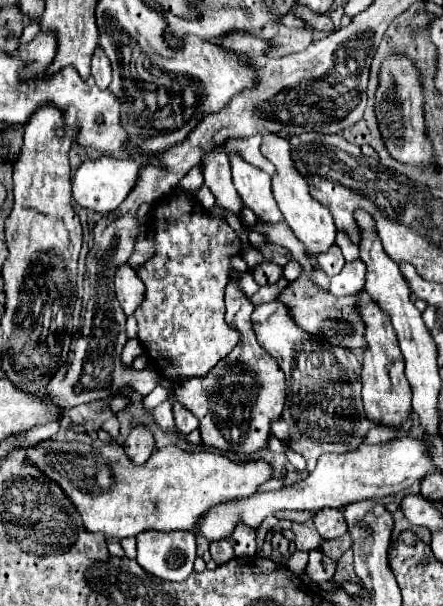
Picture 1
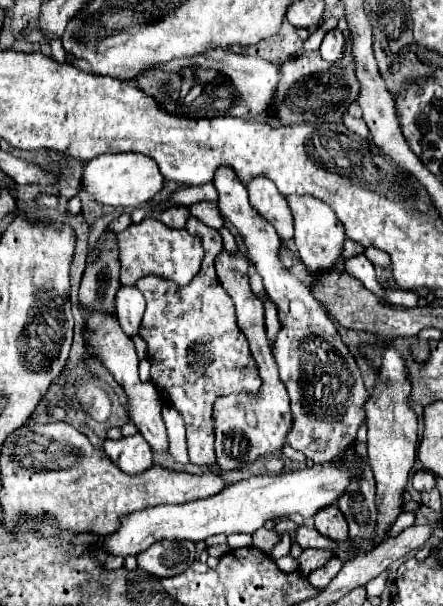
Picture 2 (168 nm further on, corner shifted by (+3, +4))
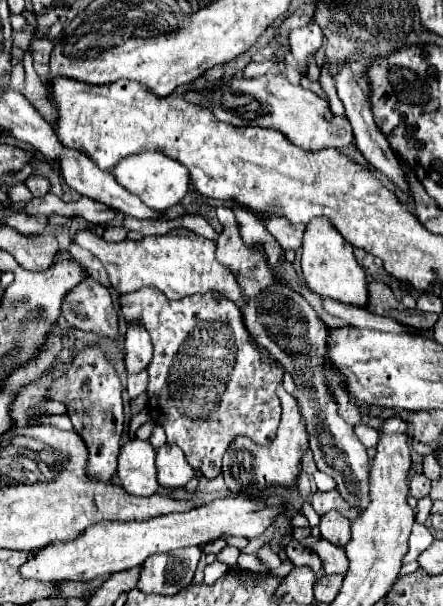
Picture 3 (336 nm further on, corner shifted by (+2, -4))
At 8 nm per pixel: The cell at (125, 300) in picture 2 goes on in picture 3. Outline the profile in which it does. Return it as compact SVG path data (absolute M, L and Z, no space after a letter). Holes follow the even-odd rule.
M127 323L127 333L125 333L125 365L127 373L139 373L143 367L149 365L151 361L151 339L147 335L147 329L143 323Z

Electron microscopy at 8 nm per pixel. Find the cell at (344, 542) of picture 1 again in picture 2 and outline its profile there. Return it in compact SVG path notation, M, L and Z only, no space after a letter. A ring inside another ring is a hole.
M304 549L302 555L298 557L298 571L308 577L310 571L322 567L326 561L330 559L330 555L326 555L326 551L316 551L316 549Z

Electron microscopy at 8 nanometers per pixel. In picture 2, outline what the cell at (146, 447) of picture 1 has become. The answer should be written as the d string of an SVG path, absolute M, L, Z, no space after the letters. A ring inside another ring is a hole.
M138 433L132 437L122 437L114 443L104 443L104 453L120 471L128 475L140 475L154 465L150 445Z

